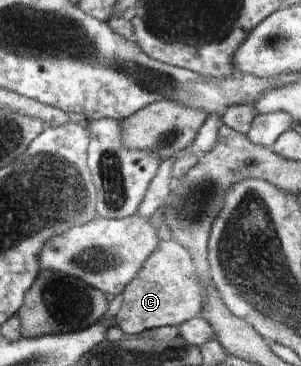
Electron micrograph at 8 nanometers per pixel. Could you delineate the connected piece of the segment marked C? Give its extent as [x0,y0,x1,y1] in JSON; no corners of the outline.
[114,240,205,334]

